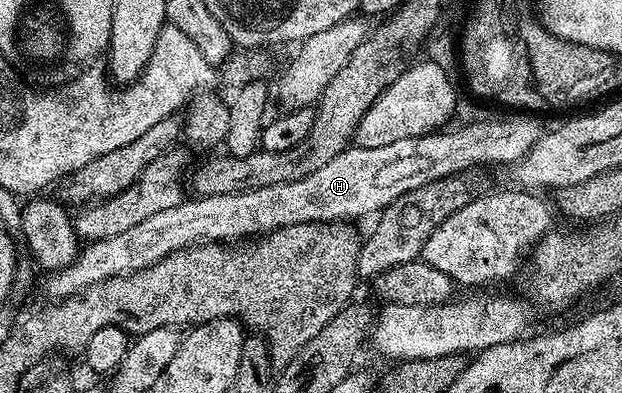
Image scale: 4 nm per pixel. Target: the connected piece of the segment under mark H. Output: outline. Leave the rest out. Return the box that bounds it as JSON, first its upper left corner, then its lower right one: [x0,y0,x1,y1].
[45,115,543,301]

